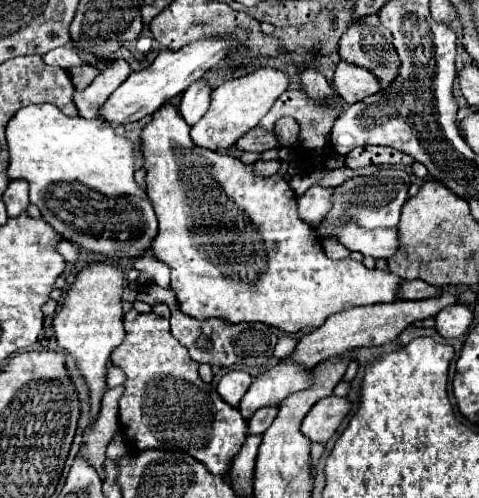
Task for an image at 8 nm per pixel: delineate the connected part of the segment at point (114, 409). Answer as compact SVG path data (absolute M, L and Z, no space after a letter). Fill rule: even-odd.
M117 385L113 389L107 389L103 403L101 403L101 413L97 421L93 421L85 435L83 435L83 447L81 455L89 459L89 463L97 469L99 477L103 479L103 461L105 461L105 449L109 441L117 435L119 431L119 399L125 393L125 385Z

